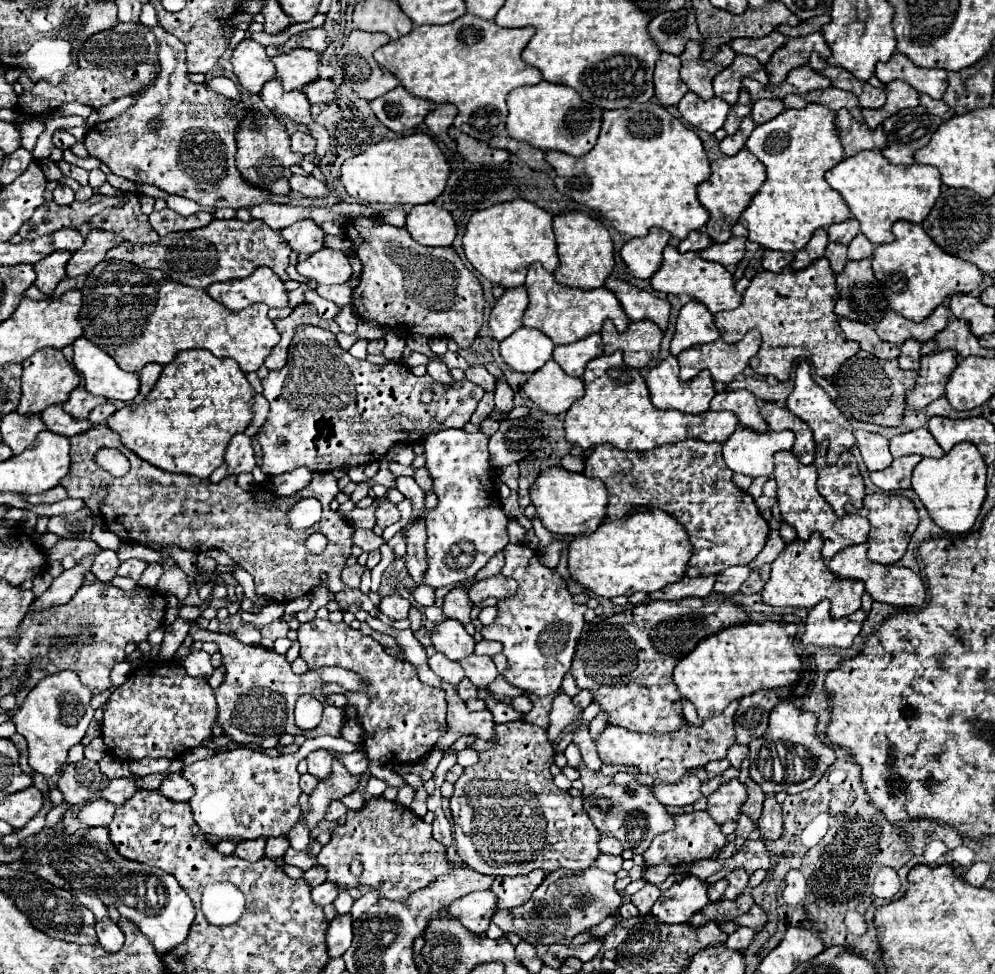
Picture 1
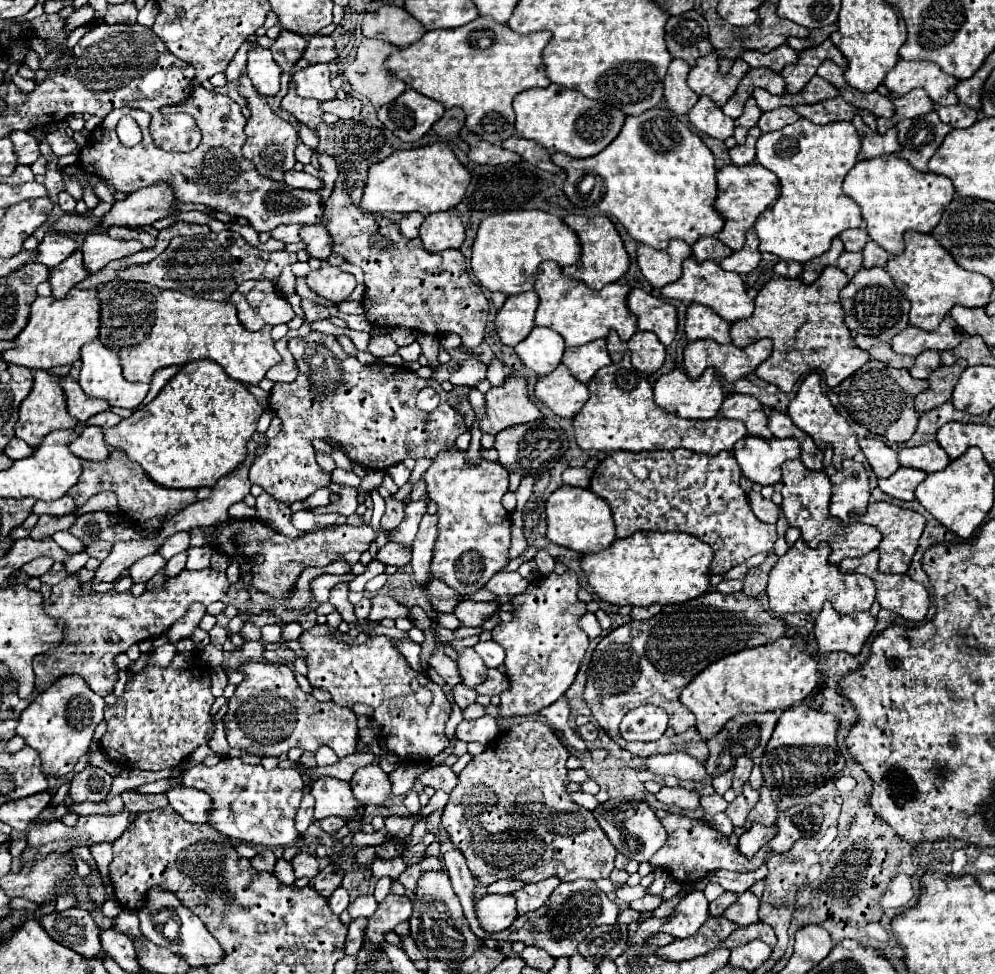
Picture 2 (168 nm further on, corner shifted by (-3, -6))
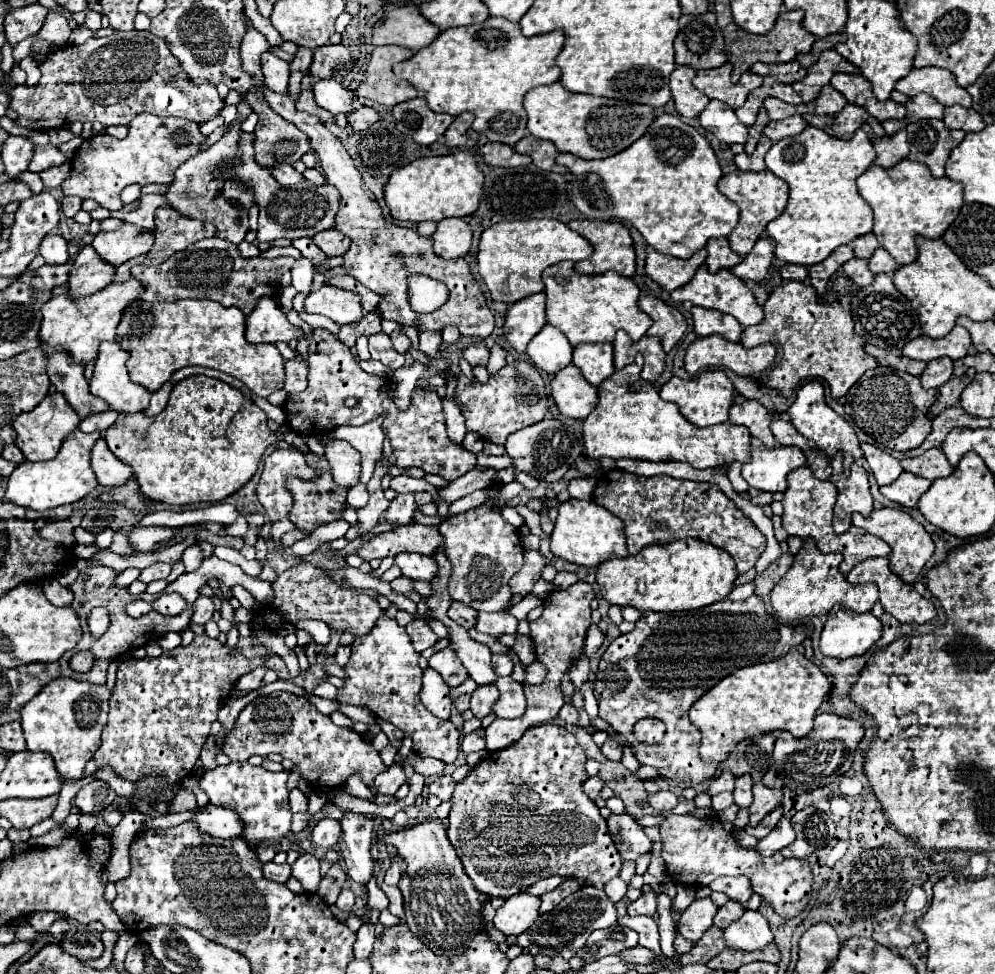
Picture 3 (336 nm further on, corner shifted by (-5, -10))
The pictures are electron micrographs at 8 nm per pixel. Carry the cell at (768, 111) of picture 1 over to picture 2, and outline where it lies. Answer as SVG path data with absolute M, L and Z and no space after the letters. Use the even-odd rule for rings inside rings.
M780 106L772 112L764 112L758 120L758 128L762 132L774 132L774 130L780 130L792 122L796 122L800 116L794 112L794 108L790 106Z

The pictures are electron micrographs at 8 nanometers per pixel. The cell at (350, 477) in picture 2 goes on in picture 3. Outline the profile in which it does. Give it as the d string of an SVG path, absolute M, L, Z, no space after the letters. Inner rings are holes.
M326 436L326 458L332 466L332 476L342 486L354 486L360 480L360 454L354 446L334 436Z

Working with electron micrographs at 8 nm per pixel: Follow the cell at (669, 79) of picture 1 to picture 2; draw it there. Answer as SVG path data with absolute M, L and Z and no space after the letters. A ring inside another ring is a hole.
M672 60L664 78L664 100L674 114L686 114L698 100L698 96L688 88L686 76L690 66L682 60Z

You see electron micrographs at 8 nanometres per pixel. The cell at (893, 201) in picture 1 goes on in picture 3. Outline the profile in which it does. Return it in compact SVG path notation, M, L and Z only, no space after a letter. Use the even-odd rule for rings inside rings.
M902 160L892 168L882 168L882 166L870 166L860 178L858 178L858 192L860 196L872 206L874 210L874 234L884 250L890 252L890 256L898 264L910 264L918 258L918 248L916 248L916 236L924 236L930 240L942 238L942 234L948 230L948 226L956 220L962 204L964 204L964 186L960 182L954 182L950 178L936 178L928 170L928 166L912 160Z

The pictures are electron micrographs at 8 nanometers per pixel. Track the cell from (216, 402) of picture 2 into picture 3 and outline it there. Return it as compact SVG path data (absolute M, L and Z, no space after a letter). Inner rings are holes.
M190 376L178 384L170 394L168 406L158 416L148 417L144 412L128 414L125 421L116 422L106 430L106 446L124 464L132 466L138 486L152 502L170 506L188 504L214 504L238 492L258 470L260 458L268 446L278 442L278 436L266 426L266 414L240 390L208 376Z

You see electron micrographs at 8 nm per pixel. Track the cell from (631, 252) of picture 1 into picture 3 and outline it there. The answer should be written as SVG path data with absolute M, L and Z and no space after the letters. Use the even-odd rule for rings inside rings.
M650 250L646 258L646 274L652 280L656 280L664 290L672 292L692 280L696 270L704 264L706 256L708 256L706 250L698 250L690 260L680 260L680 258Z

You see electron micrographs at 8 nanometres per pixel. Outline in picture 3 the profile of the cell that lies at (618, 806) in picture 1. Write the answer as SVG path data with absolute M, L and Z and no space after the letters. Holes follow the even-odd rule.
M612 814L608 818L610 836L624 860L636 860L640 854L652 850L652 840L644 828L628 814Z

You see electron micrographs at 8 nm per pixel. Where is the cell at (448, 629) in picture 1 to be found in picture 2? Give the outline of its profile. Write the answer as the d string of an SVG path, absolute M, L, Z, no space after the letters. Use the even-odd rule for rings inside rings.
M474 648L458 650L456 664L458 664L458 672L462 676L462 682L470 688L474 688L486 676L486 666Z

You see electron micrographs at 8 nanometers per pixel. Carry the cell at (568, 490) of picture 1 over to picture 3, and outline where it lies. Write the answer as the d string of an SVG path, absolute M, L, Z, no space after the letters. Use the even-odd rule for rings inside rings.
M574 500L560 504L558 520L554 532L550 536L550 550L554 556L578 564L578 566L598 566L612 558L626 558L626 536L624 536L624 522L614 514L608 514L602 506L592 500Z

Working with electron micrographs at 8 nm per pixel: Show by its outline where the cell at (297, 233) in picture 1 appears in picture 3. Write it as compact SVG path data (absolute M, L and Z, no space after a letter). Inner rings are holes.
M324 230L320 234L314 236L314 242L328 254L328 256L342 256L348 246L350 246L350 238L346 234L340 234L338 230Z

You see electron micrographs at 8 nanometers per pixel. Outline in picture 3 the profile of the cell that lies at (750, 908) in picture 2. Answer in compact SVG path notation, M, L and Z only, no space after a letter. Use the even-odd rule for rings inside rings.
M746 910L740 922L734 922L724 930L724 944L730 950L762 950L766 944L772 942L772 932L768 922L760 912Z

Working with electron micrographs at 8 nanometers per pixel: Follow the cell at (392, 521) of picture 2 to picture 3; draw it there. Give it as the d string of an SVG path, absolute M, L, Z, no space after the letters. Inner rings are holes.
M398 494L392 502L390 508L384 512L386 520L394 526L404 526L412 522L412 514L414 514L414 496L412 494Z

